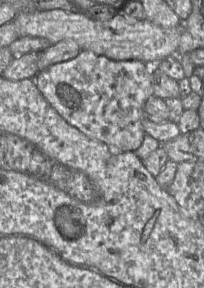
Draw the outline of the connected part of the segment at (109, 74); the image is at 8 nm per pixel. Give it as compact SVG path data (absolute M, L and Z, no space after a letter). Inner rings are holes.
M82 50L76 57L53 64L38 72L34 82L51 107L70 125L91 139L108 145L112 154L135 151L143 142L144 104L153 95L151 65L139 60L115 61L92 51Z

